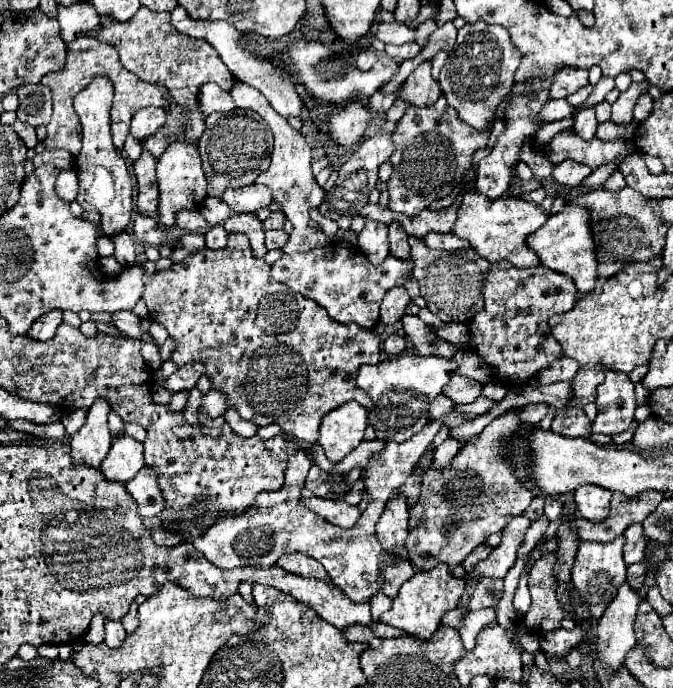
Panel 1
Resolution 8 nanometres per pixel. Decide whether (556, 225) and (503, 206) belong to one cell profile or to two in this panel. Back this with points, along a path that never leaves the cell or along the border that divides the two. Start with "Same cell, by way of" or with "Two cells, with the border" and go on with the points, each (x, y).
Two cells, with the border (541, 264), (538, 254), (535, 254), (535, 251), (531, 250), (530, 246), (527, 246), (526, 237), (542, 227), (549, 219), (550, 213)

